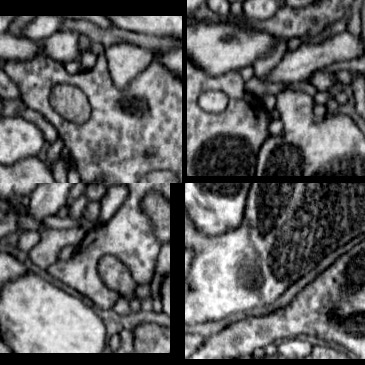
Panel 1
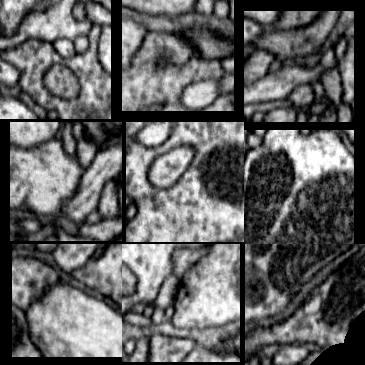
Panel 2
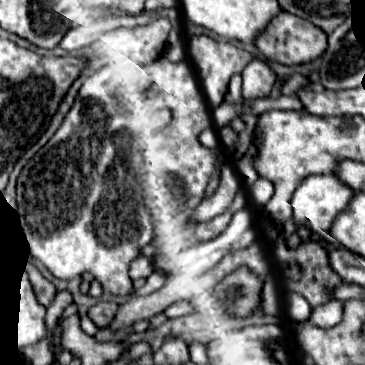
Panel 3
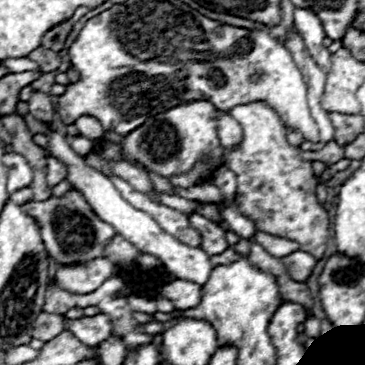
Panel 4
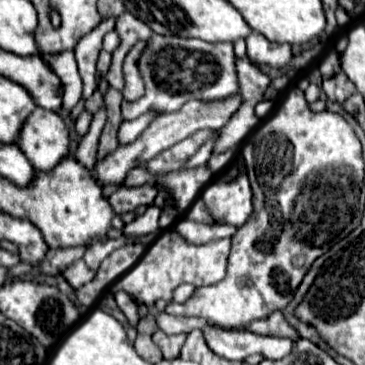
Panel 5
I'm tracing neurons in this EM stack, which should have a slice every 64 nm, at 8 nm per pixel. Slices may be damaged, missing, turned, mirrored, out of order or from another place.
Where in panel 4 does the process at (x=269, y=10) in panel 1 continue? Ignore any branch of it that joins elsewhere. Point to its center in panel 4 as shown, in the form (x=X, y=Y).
(x=21, y=174)

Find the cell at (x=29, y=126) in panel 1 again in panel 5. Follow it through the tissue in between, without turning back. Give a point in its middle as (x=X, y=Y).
(x=44, y=140)

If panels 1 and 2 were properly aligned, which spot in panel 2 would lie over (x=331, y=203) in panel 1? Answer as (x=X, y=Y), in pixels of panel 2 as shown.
(x=318, y=217)

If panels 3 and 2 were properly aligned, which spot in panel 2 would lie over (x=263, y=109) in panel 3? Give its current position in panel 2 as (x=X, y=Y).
(x=74, y=225)

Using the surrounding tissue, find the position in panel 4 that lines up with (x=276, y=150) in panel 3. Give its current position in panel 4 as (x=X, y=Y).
(x=230, y=295)

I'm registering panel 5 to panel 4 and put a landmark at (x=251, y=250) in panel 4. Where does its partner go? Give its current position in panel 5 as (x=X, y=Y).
(x=103, y=231)

